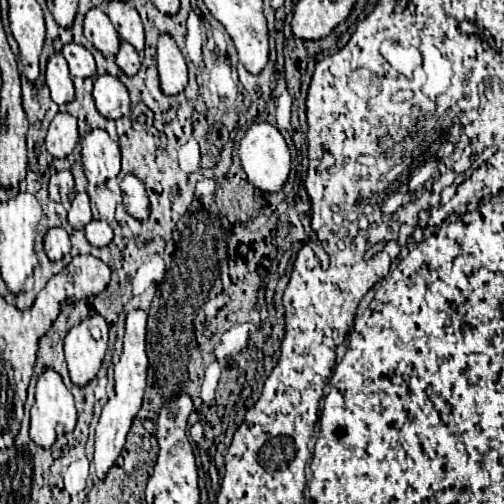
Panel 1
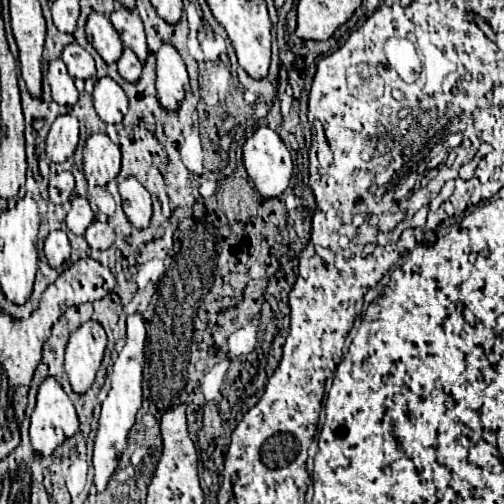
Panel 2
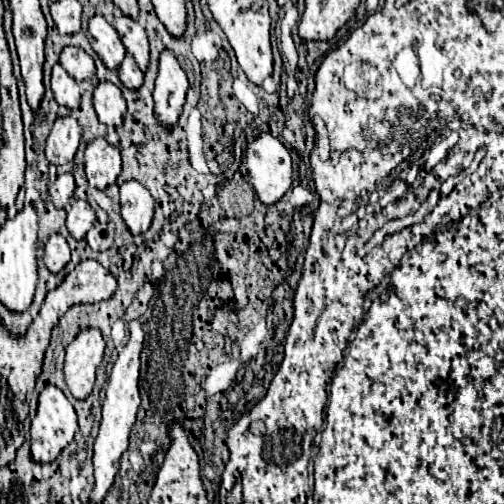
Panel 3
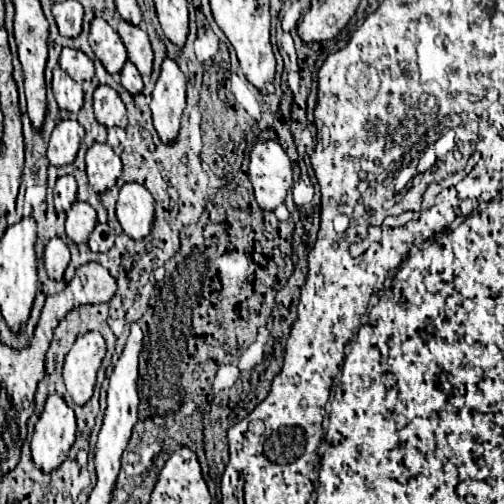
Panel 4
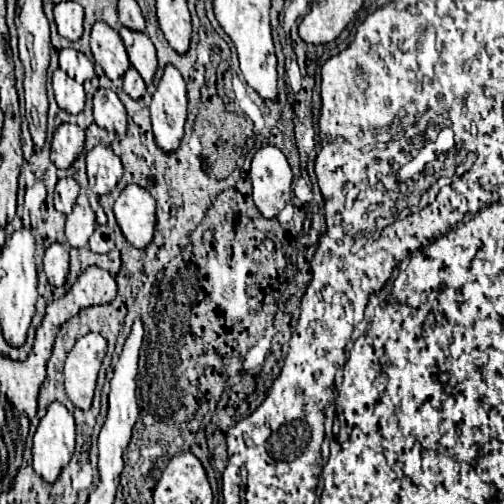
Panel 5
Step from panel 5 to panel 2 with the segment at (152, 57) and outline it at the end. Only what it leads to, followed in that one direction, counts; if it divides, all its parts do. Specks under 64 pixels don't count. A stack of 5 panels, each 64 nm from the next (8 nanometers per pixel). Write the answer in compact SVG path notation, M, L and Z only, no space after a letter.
M118 8L112 12L110 22L118 30L124 46L132 48L132 52L138 56L138 60L144 62L148 56L148 46L146 46L146 34L144 34L140 16L134 10Z

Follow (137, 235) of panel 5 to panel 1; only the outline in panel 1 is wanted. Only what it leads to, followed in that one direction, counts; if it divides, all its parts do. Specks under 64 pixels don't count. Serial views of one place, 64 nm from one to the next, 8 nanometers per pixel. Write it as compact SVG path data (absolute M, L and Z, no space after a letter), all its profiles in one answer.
M128 174L120 182L120 190L122 190L122 198L124 198L124 206L126 206L128 214L140 222L148 220L150 200L148 200L148 194L144 190L144 184L136 176Z

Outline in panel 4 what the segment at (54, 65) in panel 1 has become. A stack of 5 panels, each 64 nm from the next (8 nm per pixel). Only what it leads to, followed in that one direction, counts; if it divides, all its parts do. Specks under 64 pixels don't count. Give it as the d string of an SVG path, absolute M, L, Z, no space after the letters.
M60 66L54 68L52 92L54 92L54 98L56 98L58 106L60 106L62 110L72 112L72 114L76 114L76 112L82 108L82 104L84 104L82 86L76 84Z

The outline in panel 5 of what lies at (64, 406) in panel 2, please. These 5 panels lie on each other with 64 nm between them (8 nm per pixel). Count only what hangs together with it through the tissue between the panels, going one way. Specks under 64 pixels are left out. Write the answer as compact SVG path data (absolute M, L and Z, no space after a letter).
M58 402L50 404L34 434L34 472L54 484L74 454L74 418Z

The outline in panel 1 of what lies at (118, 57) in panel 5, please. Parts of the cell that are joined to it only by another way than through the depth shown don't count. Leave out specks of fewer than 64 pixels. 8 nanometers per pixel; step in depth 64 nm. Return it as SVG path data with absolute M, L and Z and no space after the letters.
M92 8L86 12L84 36L104 56L116 56L116 52L120 48L120 36L118 36L116 28L112 26L108 16L100 8Z

